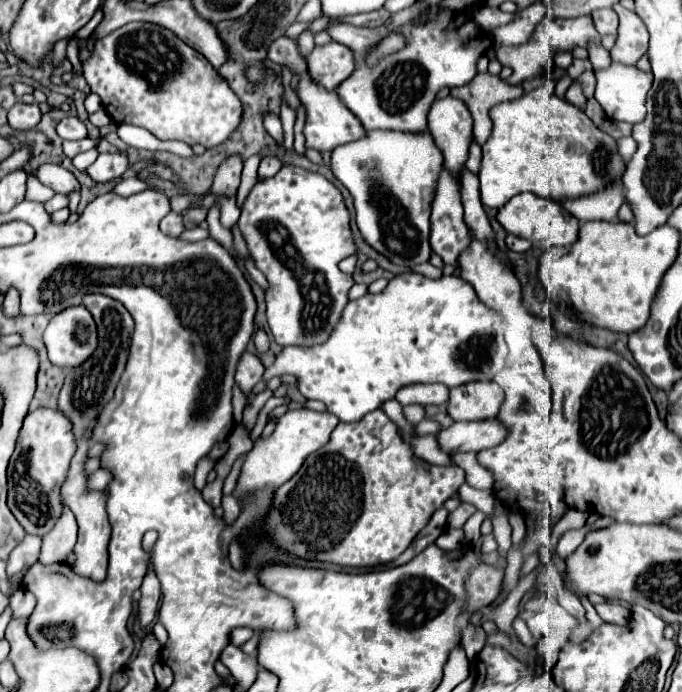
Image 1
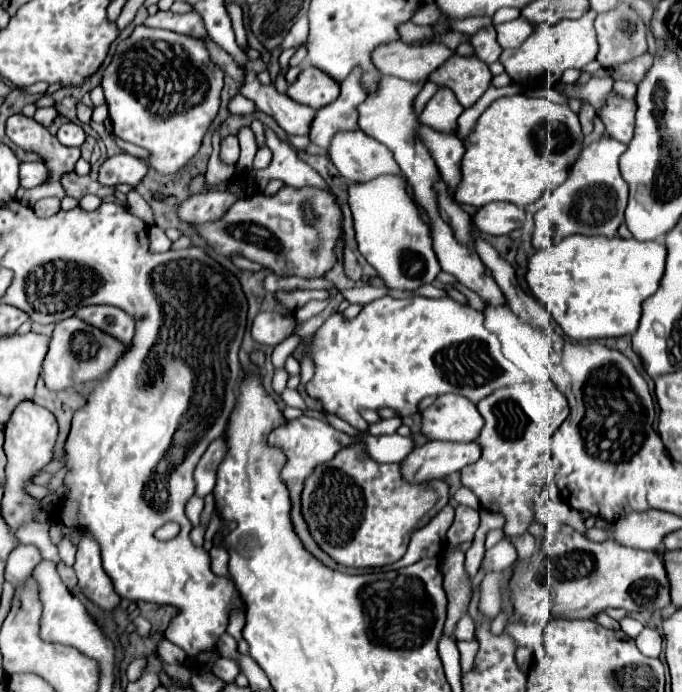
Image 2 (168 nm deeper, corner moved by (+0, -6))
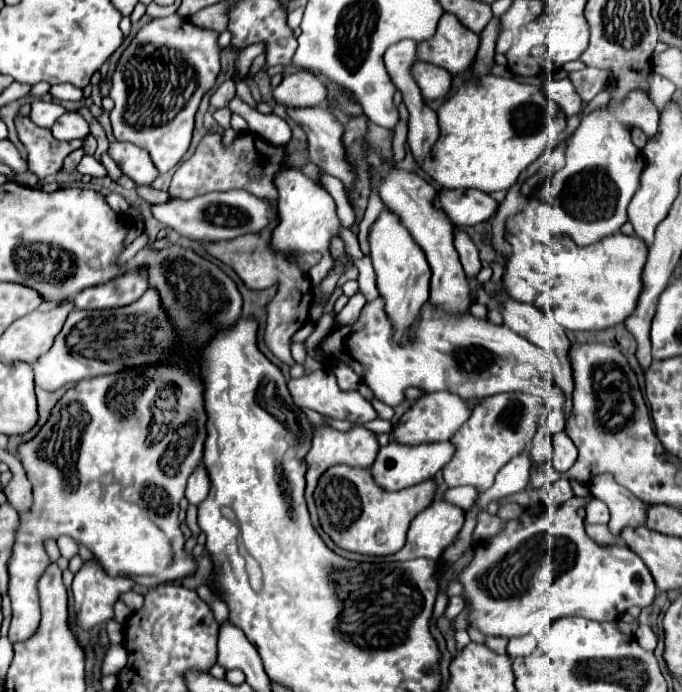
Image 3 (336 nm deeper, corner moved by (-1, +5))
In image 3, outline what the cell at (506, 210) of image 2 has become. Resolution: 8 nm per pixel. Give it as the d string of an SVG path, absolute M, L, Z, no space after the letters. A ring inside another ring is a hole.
M441 190L437 204L447 212L455 226L475 226L491 220L499 202L481 190Z

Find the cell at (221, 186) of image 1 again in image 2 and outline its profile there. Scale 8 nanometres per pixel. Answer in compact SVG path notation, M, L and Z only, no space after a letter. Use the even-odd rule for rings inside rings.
M228 135L222 139L222 151L220 151L220 157L224 163L228 165L236 165L238 163L238 155L240 155L240 145L238 145L238 139L234 135Z

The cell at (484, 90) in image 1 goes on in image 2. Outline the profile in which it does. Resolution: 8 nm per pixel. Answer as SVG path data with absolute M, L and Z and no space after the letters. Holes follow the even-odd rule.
M452 53L444 65L440 65L428 77L432 83L450 87L462 107L470 107L488 89L492 73L484 61L478 57L460 57Z

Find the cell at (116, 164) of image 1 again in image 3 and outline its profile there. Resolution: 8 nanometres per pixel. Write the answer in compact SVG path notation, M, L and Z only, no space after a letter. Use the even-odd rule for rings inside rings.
M114 141L110 143L108 153L122 173L137 184L151 184L159 174L147 152L134 144Z

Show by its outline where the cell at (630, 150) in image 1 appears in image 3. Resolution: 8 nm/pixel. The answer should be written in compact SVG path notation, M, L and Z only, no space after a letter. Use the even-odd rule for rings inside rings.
M633 90L626 97L624 102L617 102L617 100L610 101L607 106L599 106L599 108L595 108L591 114L587 114L583 120L581 120L581 126L575 130L575 134L571 136L571 140L569 140L569 144L567 144L567 150L565 150L565 166L553 176L553 180L549 182L549 184L545 184L541 190L539 190L539 200L537 200L537 195L533 195L531 200L531 196L529 197L529 201L527 206L517 214L515 214L511 218L515 218L517 216L517 230L507 230L507 221L505 224L505 240L512 246L512 253L521 252L525 248L533 249L536 246L536 242L545 242L547 238L551 238L551 236L559 236L559 234L569 234L579 246L587 246L587 244L593 244L593 242L597 242L597 240L601 240L601 238L605 238L605 236L611 236L611 234L615 234L615 232L619 232L619 228L627 222L627 204L631 202L631 198L633 198L633 194L637 192L637 188L639 188L639 174L641 174L641 170L643 170L643 158L641 158L641 152L639 152L639 148L631 142L631 132L629 132L629 126L639 126L639 128L643 128L643 132L646 134L648 138L655 135L658 130L658 122L659 122L659 112L657 110L657 106L653 104L653 100L649 98L649 94L645 92L645 90Z

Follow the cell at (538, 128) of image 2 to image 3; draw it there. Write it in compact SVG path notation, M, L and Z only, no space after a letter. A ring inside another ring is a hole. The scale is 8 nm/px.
M493 74L479 82L467 82L437 110L437 116L441 136L433 160L425 162L423 170L441 188L477 188L487 194L515 186L519 176L567 126L565 112L539 86Z

